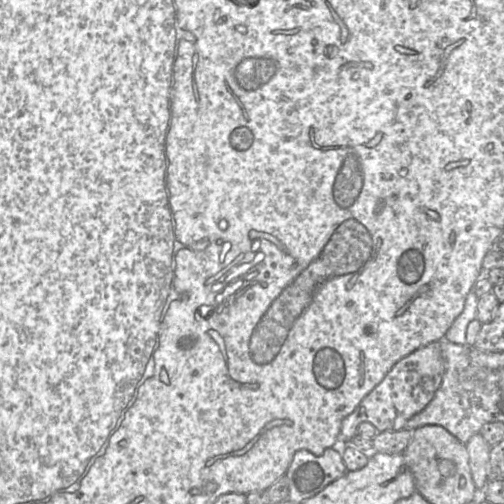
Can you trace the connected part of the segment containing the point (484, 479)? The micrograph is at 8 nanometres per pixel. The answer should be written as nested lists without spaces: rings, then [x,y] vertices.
[[[481,433],[474,434],[465,446],[473,482],[478,490],[483,489],[492,479],[492,467],[489,459],[491,446]]]

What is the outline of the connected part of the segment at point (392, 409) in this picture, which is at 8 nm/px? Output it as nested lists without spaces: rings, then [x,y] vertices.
[[[432,342],[401,358],[383,380],[359,403],[356,409],[342,421],[341,441],[350,441],[362,422],[373,424],[379,432],[398,431],[415,414],[422,411],[432,400],[444,375],[444,360],[440,343]]]

